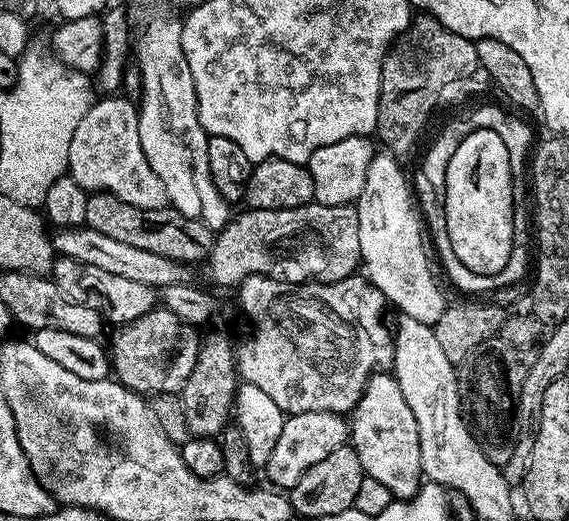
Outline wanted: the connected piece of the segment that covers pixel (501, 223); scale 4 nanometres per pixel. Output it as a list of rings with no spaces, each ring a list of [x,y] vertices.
[[[474,130],[453,153],[446,176],[445,208],[452,250],[464,268],[478,274],[500,272],[514,247],[514,201],[508,148],[496,132]]]

